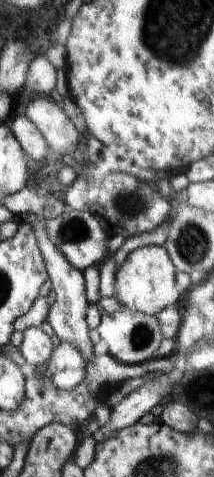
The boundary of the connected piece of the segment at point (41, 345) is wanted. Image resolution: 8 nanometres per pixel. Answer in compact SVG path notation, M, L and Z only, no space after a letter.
M28 327L23 331L23 341L19 350L24 359L35 367L42 369L50 361L54 351L54 344L50 336L46 335L42 329Z

